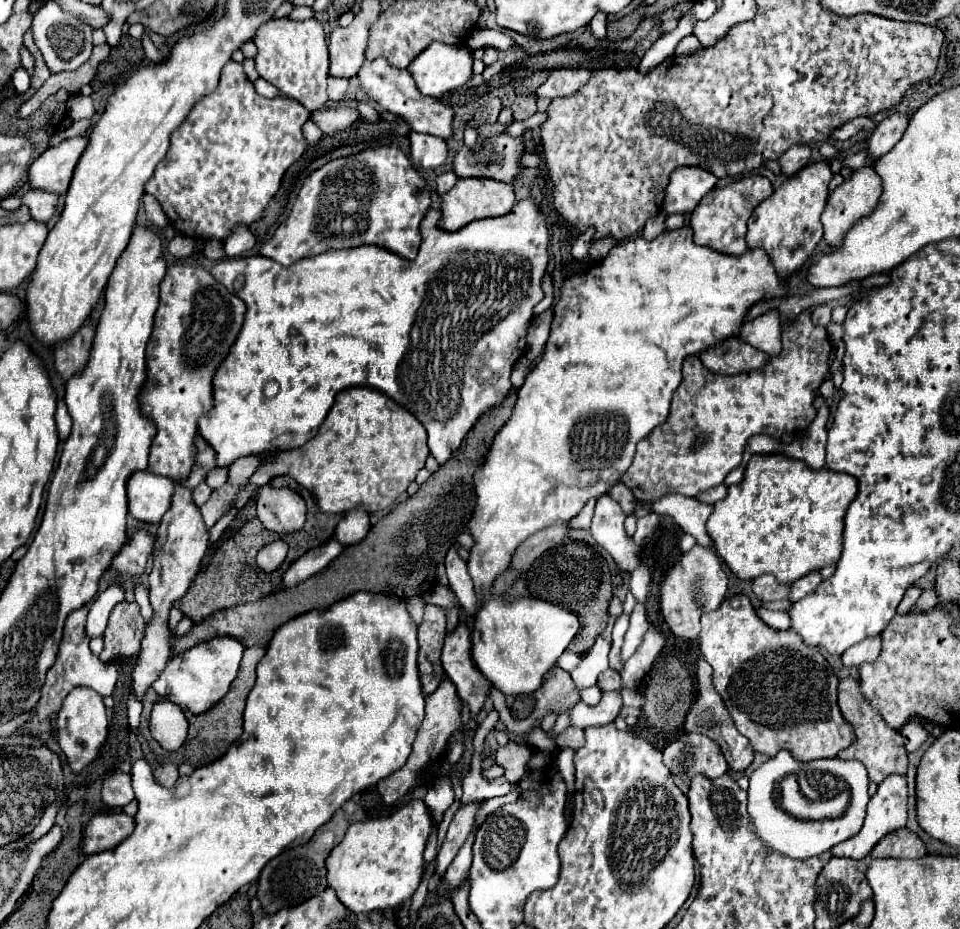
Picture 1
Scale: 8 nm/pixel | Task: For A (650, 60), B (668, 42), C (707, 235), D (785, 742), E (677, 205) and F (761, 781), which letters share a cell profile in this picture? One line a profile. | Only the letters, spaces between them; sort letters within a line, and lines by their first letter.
A B
C
D
E
F

